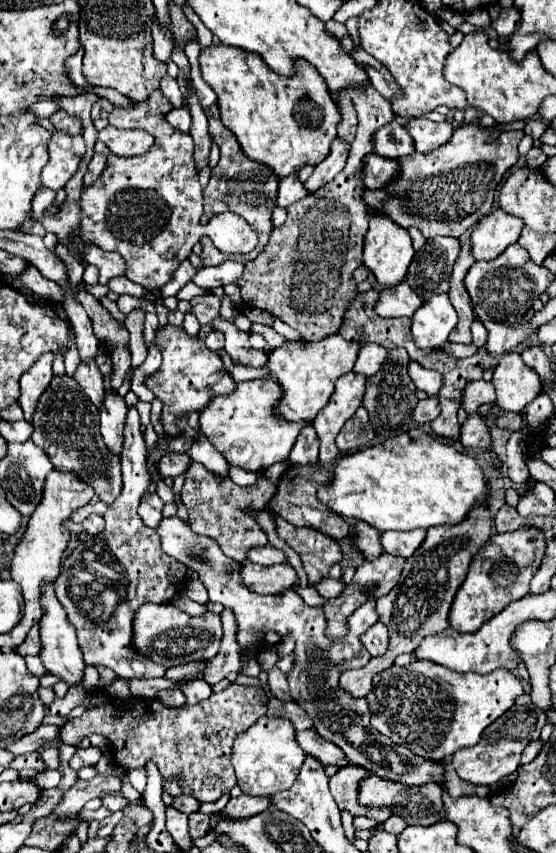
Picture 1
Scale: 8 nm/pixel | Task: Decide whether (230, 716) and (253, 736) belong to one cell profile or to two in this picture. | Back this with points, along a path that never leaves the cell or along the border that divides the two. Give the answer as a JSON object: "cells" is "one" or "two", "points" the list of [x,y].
{"cells":"two","points":[[237,784],[235,769],[230,761],[234,741],[242,731],[254,725],[258,719],[266,716]]}

